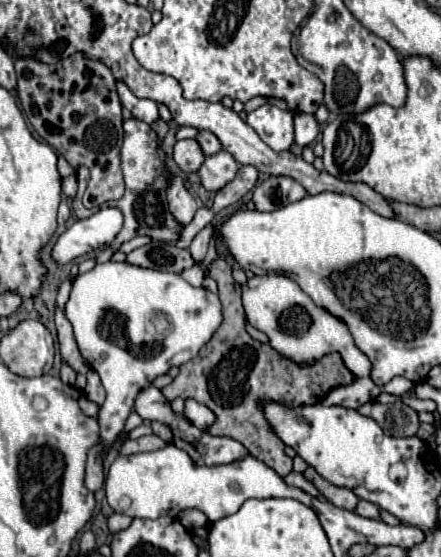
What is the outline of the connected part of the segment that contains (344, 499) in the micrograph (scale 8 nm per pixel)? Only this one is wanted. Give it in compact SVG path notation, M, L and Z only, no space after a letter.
M307 467L305 469L305 473L303 473L317 489L319 489L319 493L321 495L325 495L325 499L327 501L331 501L333 505L337 505L337 507L343 507L343 509L349 509L349 511L353 511L355 509L355 505L357 505L357 501L359 501L359 497L351 491L351 489L345 489L345 487L337 487L337 485L331 485L329 481L325 481L313 467Z

